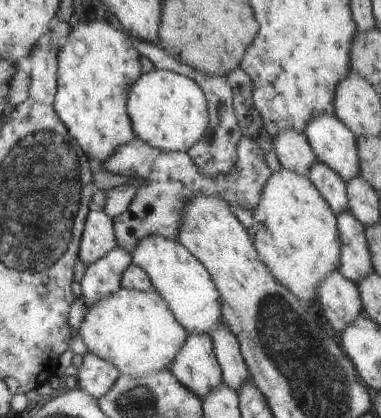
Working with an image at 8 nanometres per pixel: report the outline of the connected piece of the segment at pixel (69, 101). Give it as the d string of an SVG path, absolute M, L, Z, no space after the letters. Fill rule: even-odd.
M92 20L78 23L70 28L66 43L57 52L57 92L53 108L59 120L66 126L77 147L90 161L104 163L121 145L126 145L136 138L130 118L127 114L127 99L132 84L142 75L141 56L134 46L134 41L126 32L120 32L109 22Z

